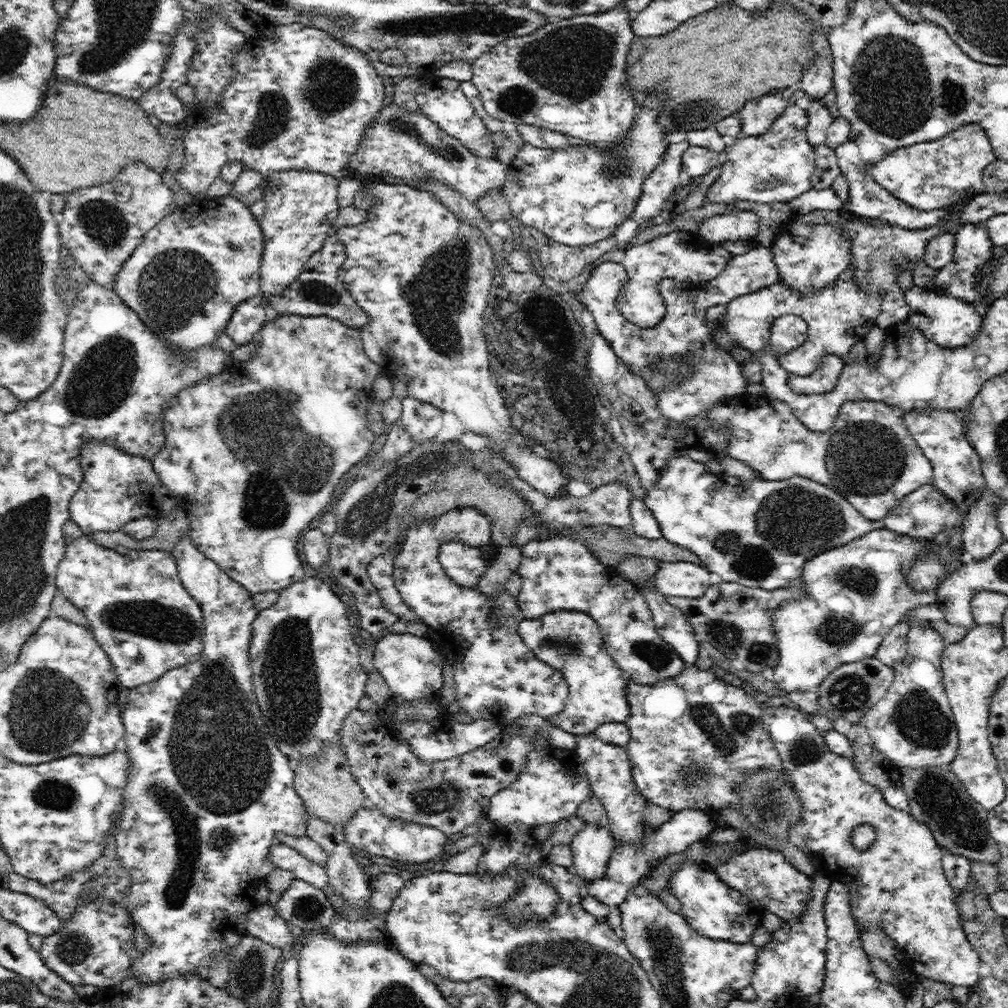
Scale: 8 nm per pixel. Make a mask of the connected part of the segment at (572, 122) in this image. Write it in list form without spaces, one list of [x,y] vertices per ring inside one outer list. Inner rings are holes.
[[[623,2],[598,14],[550,20],[532,34],[506,38],[479,56],[471,64],[471,81],[480,91],[486,112],[501,120],[503,125],[536,125],[608,151],[625,137],[635,117],[636,101],[626,71],[634,37],[631,18]]]

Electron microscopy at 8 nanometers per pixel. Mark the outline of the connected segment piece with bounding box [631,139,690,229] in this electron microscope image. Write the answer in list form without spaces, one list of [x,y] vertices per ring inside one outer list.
[[[687,139],[670,144],[660,164],[644,180],[642,196],[638,198],[631,216],[641,229],[650,224],[650,221],[662,212],[662,208],[666,208],[666,202],[672,196],[676,186],[685,181],[682,173],[682,154],[688,146],[690,144]]]

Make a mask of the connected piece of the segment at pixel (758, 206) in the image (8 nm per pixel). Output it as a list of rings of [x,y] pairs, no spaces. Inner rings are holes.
[[[738,200],[731,206],[736,210],[748,210],[758,214],[760,228],[756,240],[764,247],[770,247],[774,236],[792,215],[792,207],[786,202],[771,202],[770,204],[751,200]]]

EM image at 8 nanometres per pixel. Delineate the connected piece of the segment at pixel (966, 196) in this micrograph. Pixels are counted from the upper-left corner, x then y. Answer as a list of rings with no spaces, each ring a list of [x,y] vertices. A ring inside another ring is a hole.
[[[963,124],[960,128],[945,134],[942,138],[932,142],[917,142],[910,146],[903,146],[884,156],[878,164],[866,166],[872,177],[884,189],[890,191],[896,198],[920,210],[950,209],[958,202],[970,202],[979,194],[984,193],[983,170],[996,155],[988,141],[986,131],[978,124]]]

